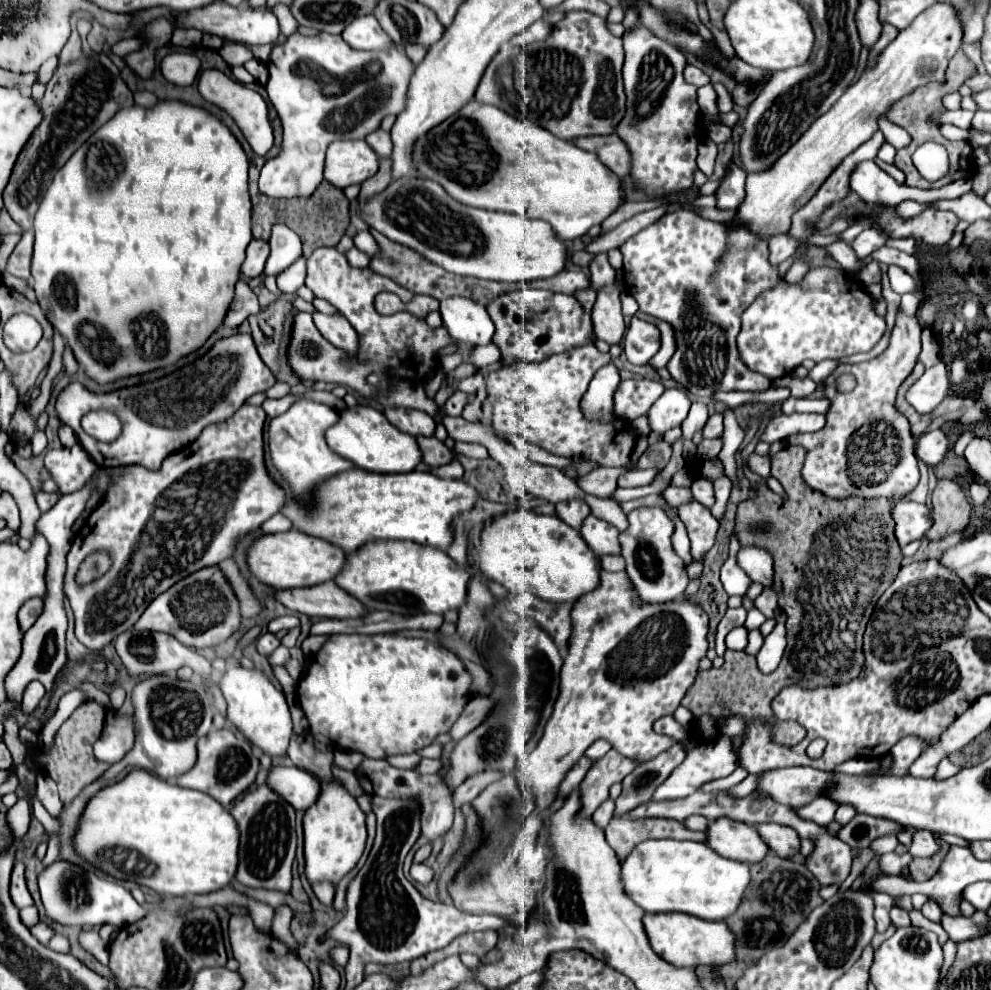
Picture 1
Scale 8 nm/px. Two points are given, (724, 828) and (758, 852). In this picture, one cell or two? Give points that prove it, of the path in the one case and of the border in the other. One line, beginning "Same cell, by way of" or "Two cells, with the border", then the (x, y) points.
Same cell, by way of (740, 843)

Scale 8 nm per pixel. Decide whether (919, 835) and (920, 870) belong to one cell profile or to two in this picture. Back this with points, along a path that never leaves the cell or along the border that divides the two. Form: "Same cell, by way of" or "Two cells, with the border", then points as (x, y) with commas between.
Two cells, with the border (914, 858), (929, 858), (932, 857), (939, 850), (939, 845), (937, 845), (933, 833)

